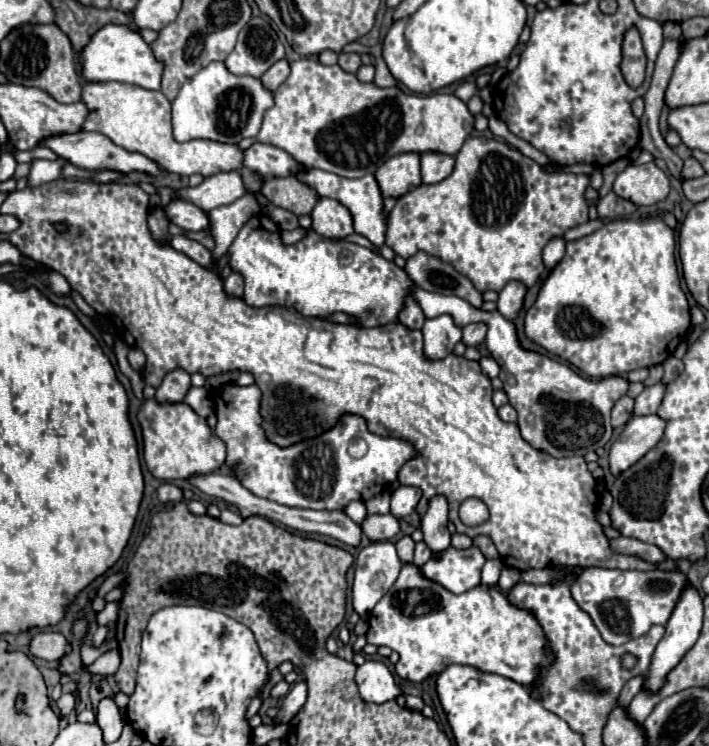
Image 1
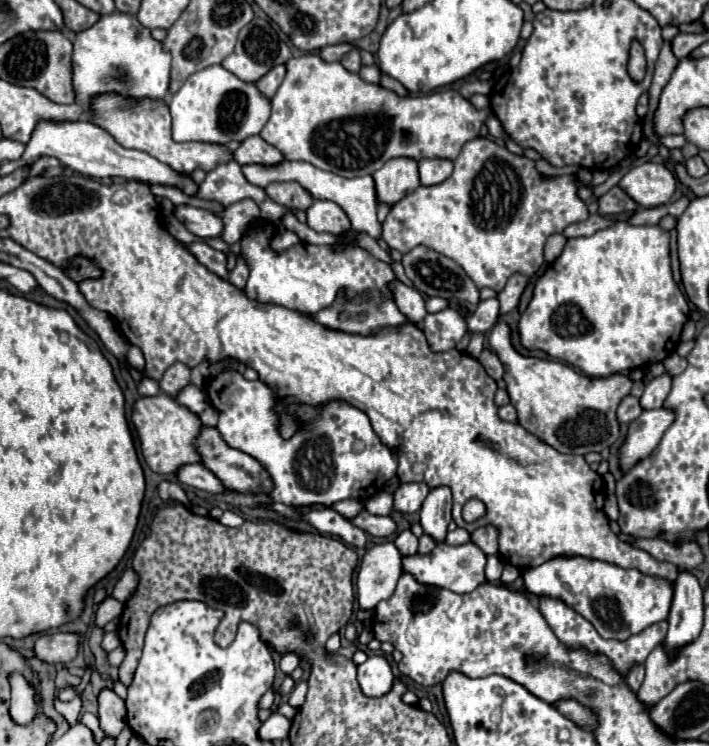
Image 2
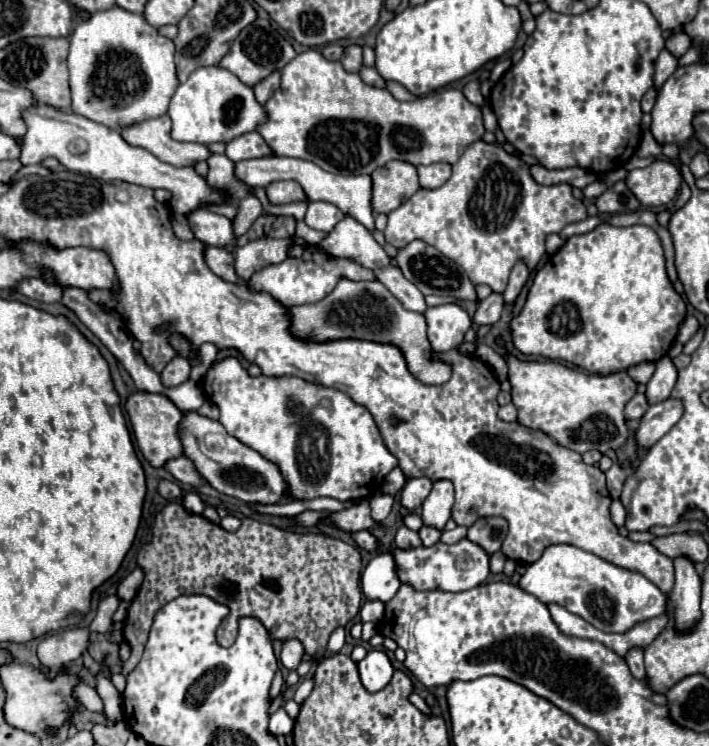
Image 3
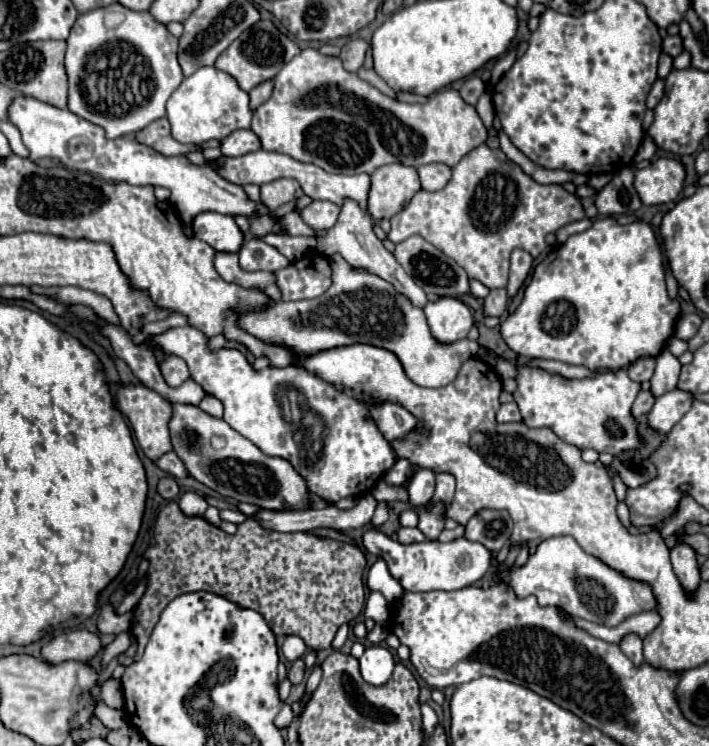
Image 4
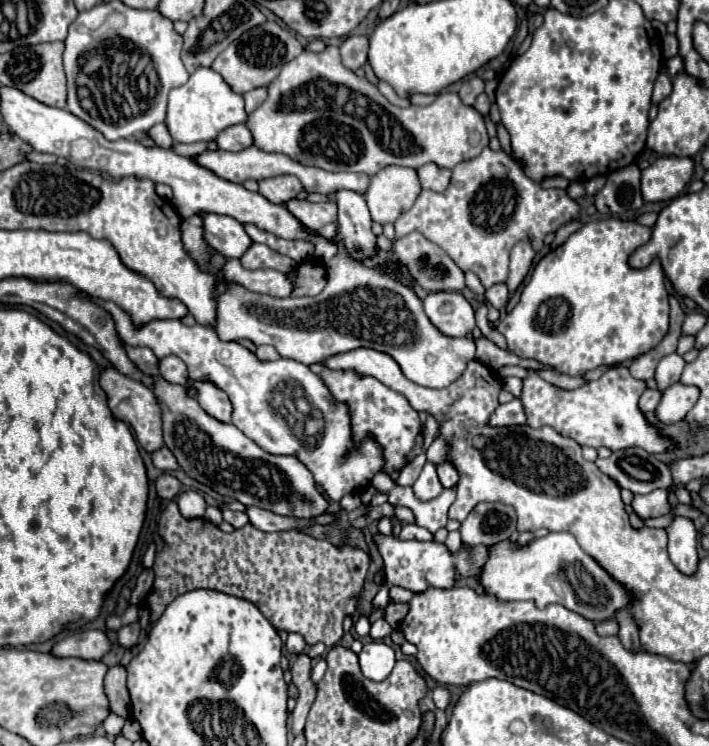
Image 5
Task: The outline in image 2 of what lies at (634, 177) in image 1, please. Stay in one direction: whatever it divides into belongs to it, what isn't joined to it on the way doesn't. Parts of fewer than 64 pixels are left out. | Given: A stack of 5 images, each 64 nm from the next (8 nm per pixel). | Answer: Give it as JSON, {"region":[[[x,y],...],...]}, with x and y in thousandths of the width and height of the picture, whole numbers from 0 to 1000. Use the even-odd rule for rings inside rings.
{"region":[[[914,217],[889,225],[874,239],[872,249],[903,276],[920,279],[920,276],[934,276],[945,268],[945,263],[953,255],[953,239],[937,220]]]}

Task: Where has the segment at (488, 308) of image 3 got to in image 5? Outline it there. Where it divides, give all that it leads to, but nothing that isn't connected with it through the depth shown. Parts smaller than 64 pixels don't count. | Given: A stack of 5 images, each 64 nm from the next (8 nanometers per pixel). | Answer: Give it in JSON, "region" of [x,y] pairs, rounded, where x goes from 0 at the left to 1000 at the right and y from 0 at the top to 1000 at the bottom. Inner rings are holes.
{"region":[[[700,381],[700,383],[688,386],[683,397],[685,397],[685,402],[688,402],[691,410],[697,410],[700,416],[705,416],[717,405],[717,386],[714,386],[714,381]]]}

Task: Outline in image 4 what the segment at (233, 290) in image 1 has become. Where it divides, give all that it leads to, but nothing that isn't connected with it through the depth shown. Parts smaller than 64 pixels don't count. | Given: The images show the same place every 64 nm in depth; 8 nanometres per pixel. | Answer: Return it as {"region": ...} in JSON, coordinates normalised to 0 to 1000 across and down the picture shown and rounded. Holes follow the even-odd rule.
{"region":[[[372,322],[347,324],[336,338],[336,349],[339,359],[344,359],[347,365],[361,365],[361,362],[389,365],[409,354],[409,349],[401,340],[395,340],[386,330],[375,327]]]}

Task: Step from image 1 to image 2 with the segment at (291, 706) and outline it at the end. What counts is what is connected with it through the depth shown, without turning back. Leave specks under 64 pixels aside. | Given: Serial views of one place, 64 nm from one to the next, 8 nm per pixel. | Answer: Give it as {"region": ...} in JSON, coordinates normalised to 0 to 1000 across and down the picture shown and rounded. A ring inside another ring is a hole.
{"region":[[[420,914],[420,917],[415,920],[409,936],[406,936],[406,944],[420,952],[420,949],[429,944],[429,938],[432,938],[432,925],[434,925],[434,917],[432,917],[432,914]]]}

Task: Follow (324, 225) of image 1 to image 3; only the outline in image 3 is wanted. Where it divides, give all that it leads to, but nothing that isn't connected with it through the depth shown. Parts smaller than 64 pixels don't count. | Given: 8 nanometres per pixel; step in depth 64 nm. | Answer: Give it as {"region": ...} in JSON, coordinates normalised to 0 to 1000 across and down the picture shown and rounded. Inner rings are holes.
{"region":[[[437,271],[429,298],[443,308],[468,311],[468,306],[485,292],[482,282],[465,271]]]}

